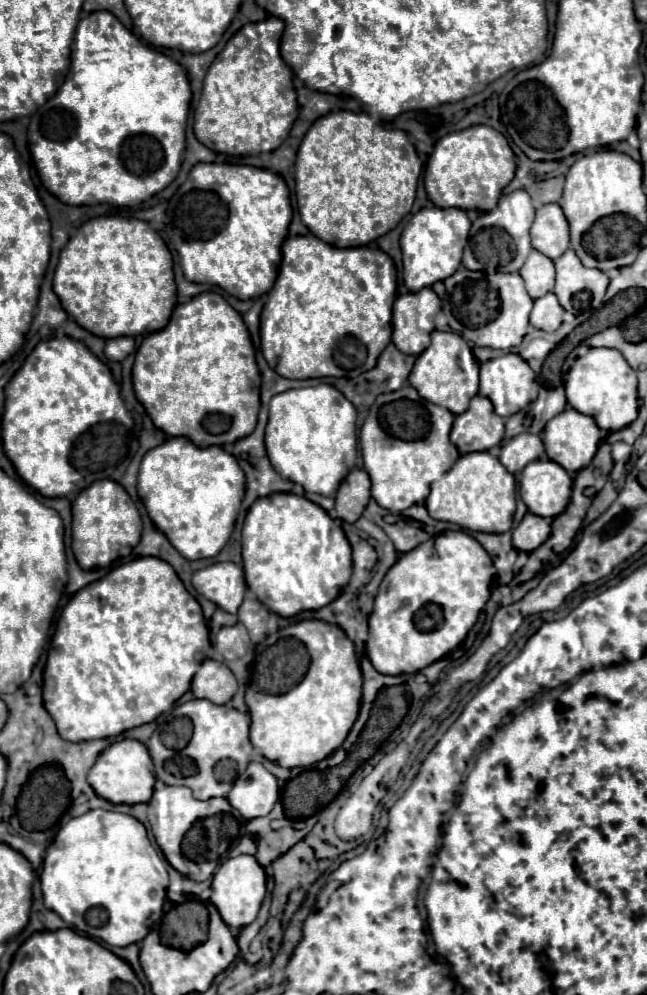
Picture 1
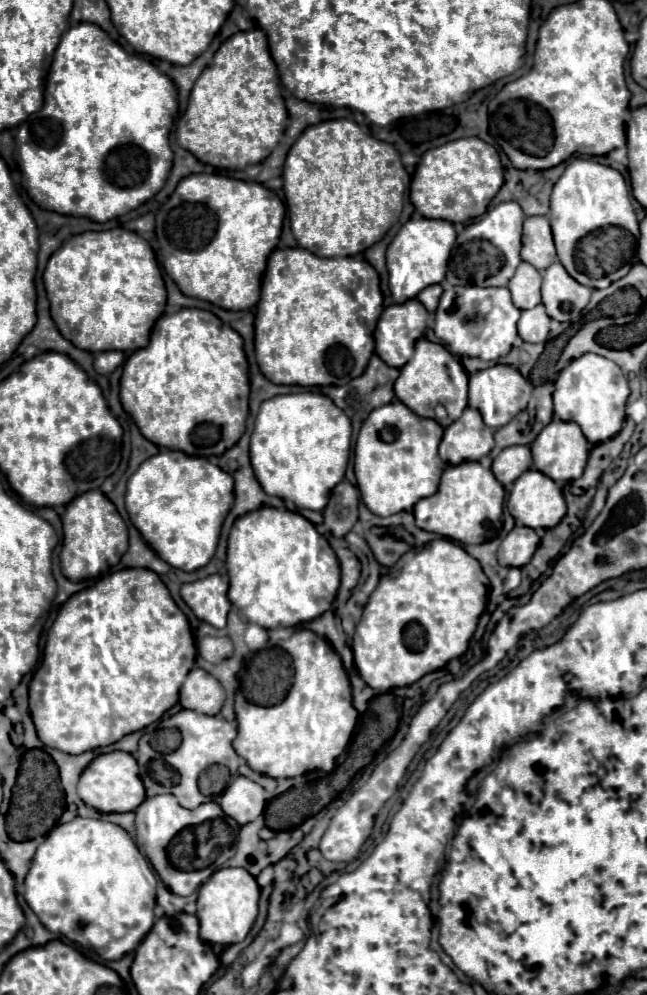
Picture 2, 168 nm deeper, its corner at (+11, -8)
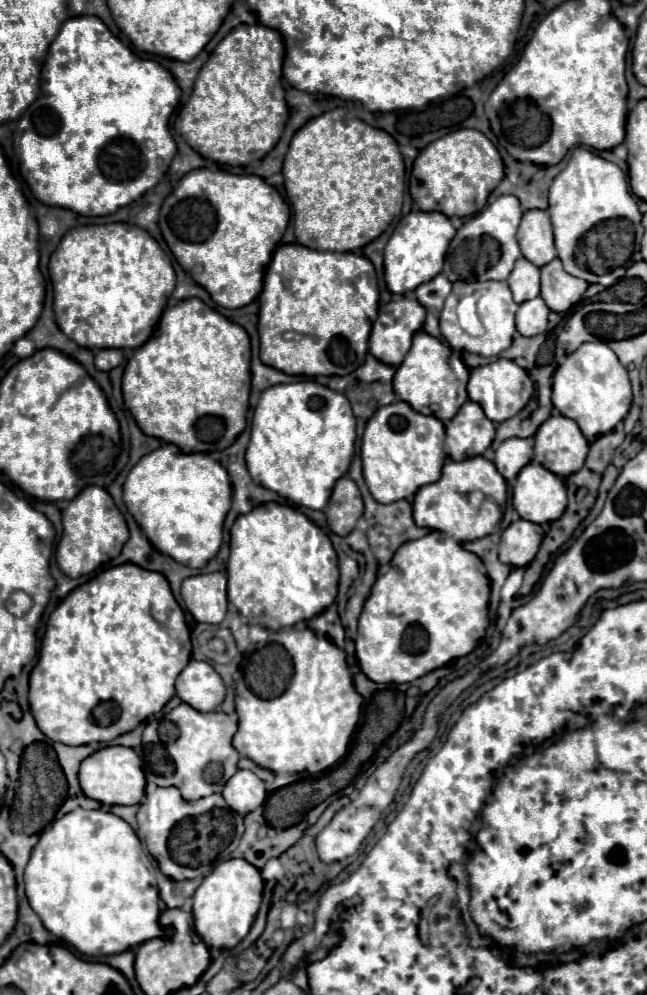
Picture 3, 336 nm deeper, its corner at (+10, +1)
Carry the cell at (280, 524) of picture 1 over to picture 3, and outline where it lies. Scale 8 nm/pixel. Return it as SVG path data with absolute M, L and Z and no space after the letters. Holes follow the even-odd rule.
M279 503L259 505L251 513L235 519L231 527L231 557L225 572L229 603L233 603L235 609L249 619L249 623L261 625L269 631L279 631L281 627L291 627L299 621L309 621L337 597L339 567L329 537L301 511Z

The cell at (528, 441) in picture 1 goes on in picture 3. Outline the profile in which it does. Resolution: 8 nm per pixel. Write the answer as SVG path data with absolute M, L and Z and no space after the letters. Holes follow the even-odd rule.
M507 439L499 445L499 449L495 451L495 467L499 469L499 473L505 477L505 481L513 487L515 485L515 477L517 473L531 463L533 457L533 441L531 439Z

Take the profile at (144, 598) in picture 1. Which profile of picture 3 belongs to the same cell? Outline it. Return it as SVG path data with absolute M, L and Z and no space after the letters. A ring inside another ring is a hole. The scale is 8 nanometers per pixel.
M133 563L105 569L95 579L73 589L51 613L41 641L39 661L29 677L31 713L37 727L53 741L65 745L113 741L163 709L175 695L175 679L189 659L189 629L167 579Z

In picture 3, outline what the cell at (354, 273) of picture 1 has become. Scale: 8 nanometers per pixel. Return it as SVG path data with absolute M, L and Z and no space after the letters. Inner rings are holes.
M299 243L293 245L279 245L279 249L275 251L275 257L271 259L271 265L267 269L265 275L265 285L263 291L259 295L259 337L261 337L261 361L273 369L279 369L287 375L305 375L305 377L317 377L317 375L349 375L353 373L359 365L363 365L365 355L367 355L367 339L371 333L371 325L377 317L377 301L379 301L379 291L377 291L377 277L375 277L375 269L373 263L363 257L363 255L355 255L355 253L333 253L333 251L313 251L307 249ZM339 337L339 351L335 351L335 343L333 339Z

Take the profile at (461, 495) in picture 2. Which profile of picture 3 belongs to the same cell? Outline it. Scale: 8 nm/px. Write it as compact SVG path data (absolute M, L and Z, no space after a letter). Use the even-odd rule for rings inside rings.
M473 457L465 461L447 461L437 483L423 485L413 501L413 517L419 527L443 531L455 541L475 541L499 531L503 505L507 501L507 483L491 461Z

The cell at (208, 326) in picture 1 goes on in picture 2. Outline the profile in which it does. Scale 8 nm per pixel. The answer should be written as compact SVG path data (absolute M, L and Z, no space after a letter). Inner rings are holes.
M182 308L158 318L150 344L126 360L120 380L120 402L144 438L156 446L204 458L220 456L240 440L248 418L248 394L248 362L240 334L212 312L200 308Z

